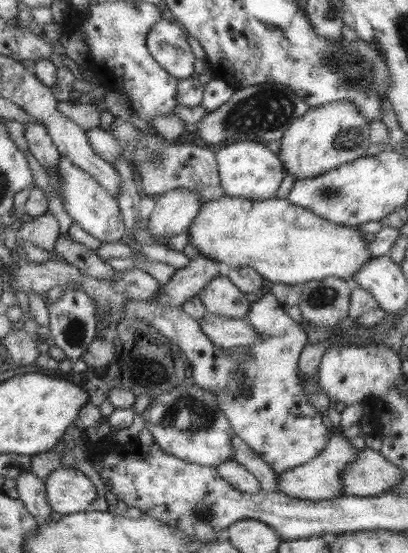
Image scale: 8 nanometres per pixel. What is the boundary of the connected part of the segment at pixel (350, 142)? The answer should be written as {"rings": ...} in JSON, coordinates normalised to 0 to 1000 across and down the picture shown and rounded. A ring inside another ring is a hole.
{"rings":[[[819,183],[784,193],[755,195],[740,210],[723,213],[711,222],[706,235],[696,239],[696,246],[686,250],[684,257],[686,273],[676,280],[691,288],[696,311],[718,316],[723,325],[760,322],[887,284],[907,264],[907,228],[902,215],[892,208],[882,208],[882,197],[868,186]]]}

